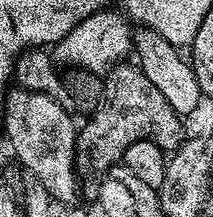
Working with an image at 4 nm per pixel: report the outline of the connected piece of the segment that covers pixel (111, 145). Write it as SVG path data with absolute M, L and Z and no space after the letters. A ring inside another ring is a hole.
M120 62L109 68L103 80L101 101L92 109L93 117L80 125L77 133L77 163L82 177L108 173L113 165L125 159L127 146L150 140L172 154L187 139L182 117L171 108L171 102L155 90L136 63Z

